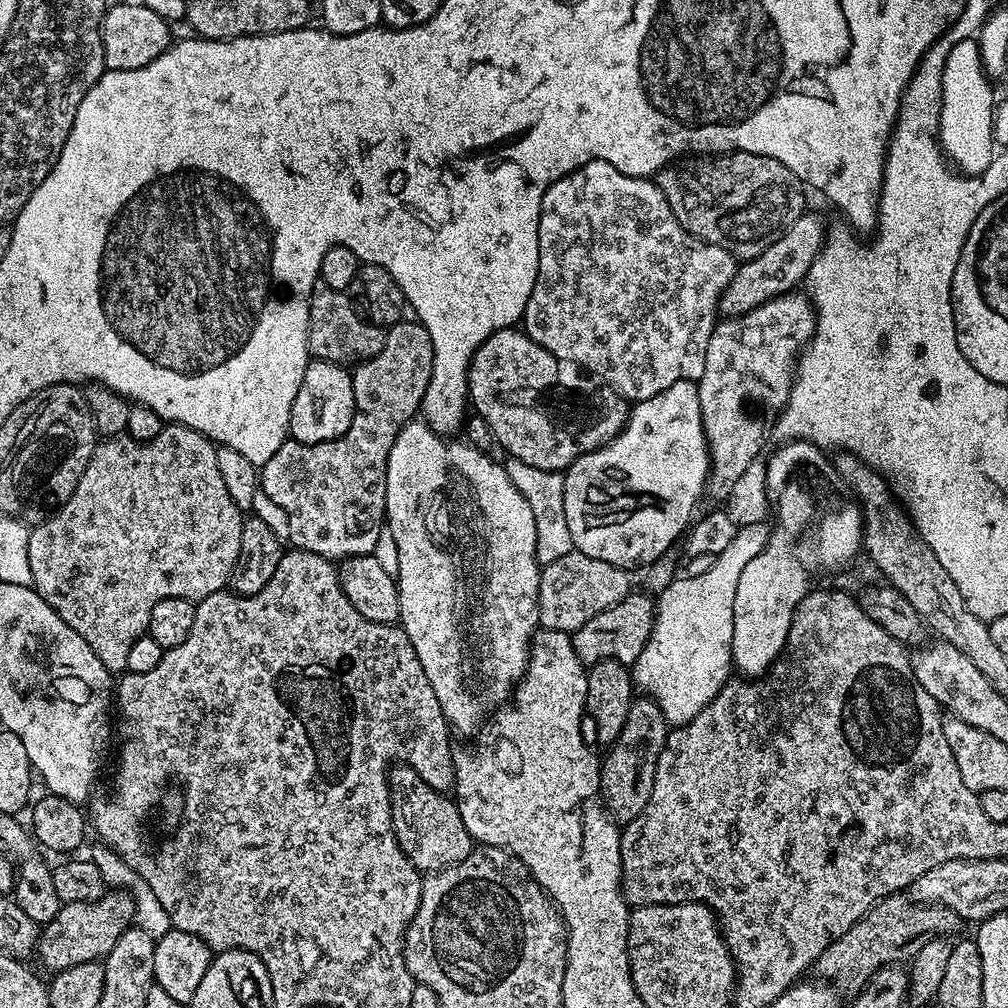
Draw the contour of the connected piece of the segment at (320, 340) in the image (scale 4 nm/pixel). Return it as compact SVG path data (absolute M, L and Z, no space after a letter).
M317 280L308 298L308 350L315 359L341 366L355 366L382 350L386 332L360 315L348 292L335 292Z

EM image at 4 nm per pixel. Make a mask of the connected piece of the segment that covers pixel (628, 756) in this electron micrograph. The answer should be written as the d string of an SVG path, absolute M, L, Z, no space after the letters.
M651 698L633 699L626 722L616 741L605 751L608 753L603 753L600 766L600 798L617 825L629 824L646 810L646 802L650 802L650 794L654 794L654 770L669 731L662 710Z

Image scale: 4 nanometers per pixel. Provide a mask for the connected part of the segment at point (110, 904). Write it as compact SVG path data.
M108 890L90 902L61 903L56 909L54 918L47 921L39 933L38 955L40 954L41 962L49 968L49 973L55 974L65 972L70 966L101 961L110 954L119 936L133 923L134 914L135 902L130 891Z

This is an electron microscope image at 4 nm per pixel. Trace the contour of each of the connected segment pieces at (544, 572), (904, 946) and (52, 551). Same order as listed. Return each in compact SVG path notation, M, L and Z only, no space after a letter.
M573 551L562 554L558 562L550 562L540 569L540 585L538 586L538 610L540 624L550 630L574 633L594 614L602 614L602 610L610 610L630 591L629 573L625 569L614 566L610 562L602 562L598 558L590 558L590 554Z
M908 894L887 896L819 956L814 972L841 993L858 994L868 985L868 979L879 968L900 966L911 961L912 957L918 954L918 950L926 946L926 942L955 937L955 932L960 927L965 927L965 924L961 916L954 914L954 910L941 904L918 904Z
M175 422L165 423L161 433L149 441L138 441L127 434L101 439L86 470L82 470L82 478L78 478L78 486L74 486L74 494L70 494L70 498L61 508L57 508L47 520L35 525L28 533L32 587L59 614L62 622L66 622L66 626L78 630L78 634L86 638L86 646L90 646L94 654L98 654L98 662L102 662L102 666L106 666L106 670L110 673L120 674L127 669L130 646L134 646L139 636L147 633L150 610L158 606L162 598L186 598L199 602L205 600L210 592L222 592L228 588L228 579L234 570L234 562L238 562L238 546L242 546L242 526L245 517L242 515L242 509L234 502L234 498L230 498L226 482L222 482L216 449L217 445L198 430Z

